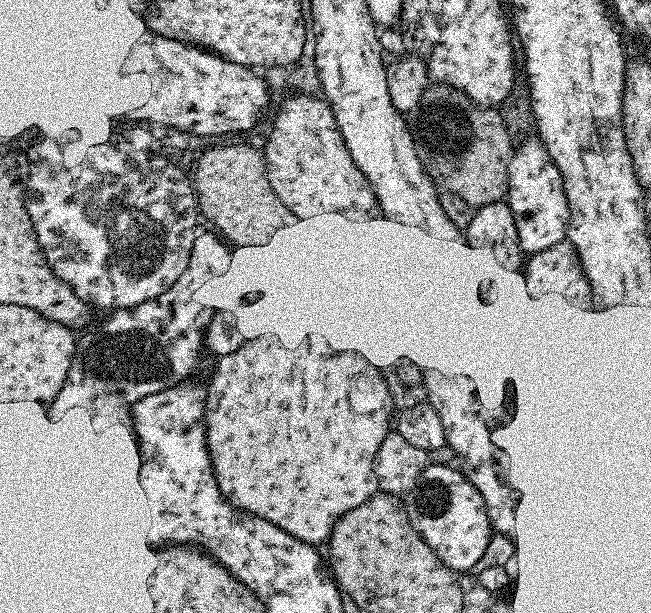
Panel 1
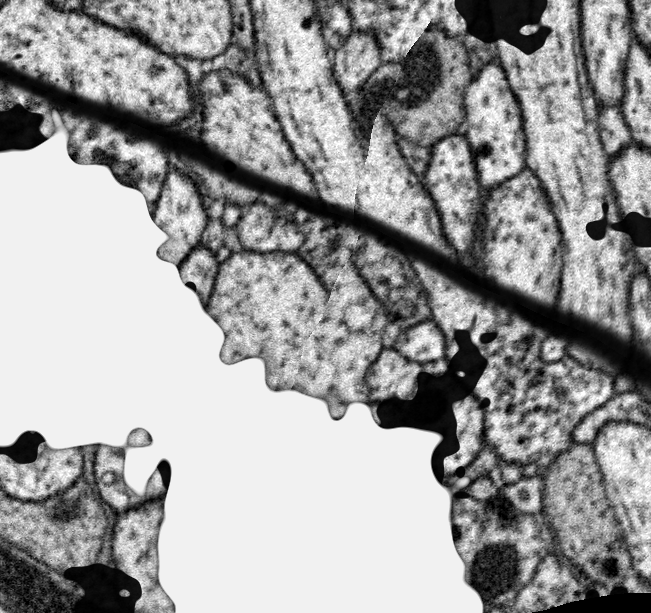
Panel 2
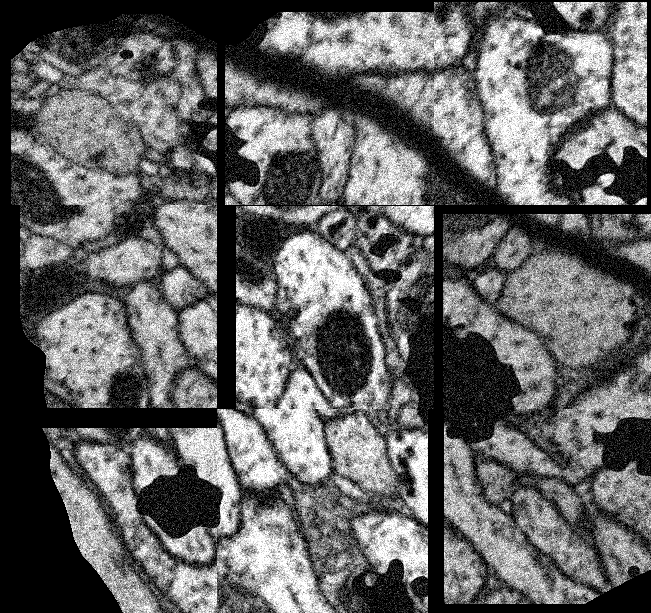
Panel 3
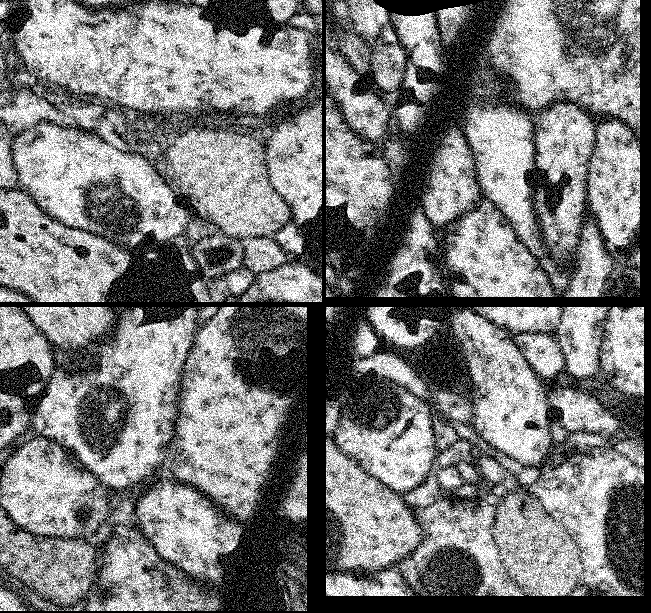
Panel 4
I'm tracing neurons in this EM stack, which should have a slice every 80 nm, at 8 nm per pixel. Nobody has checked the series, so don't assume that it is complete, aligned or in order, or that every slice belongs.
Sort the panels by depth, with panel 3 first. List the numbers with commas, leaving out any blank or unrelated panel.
3, 4, 1, 2

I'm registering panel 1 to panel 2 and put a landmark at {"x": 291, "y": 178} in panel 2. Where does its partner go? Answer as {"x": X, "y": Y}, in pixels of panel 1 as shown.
{"x": 348, "y": 184}

